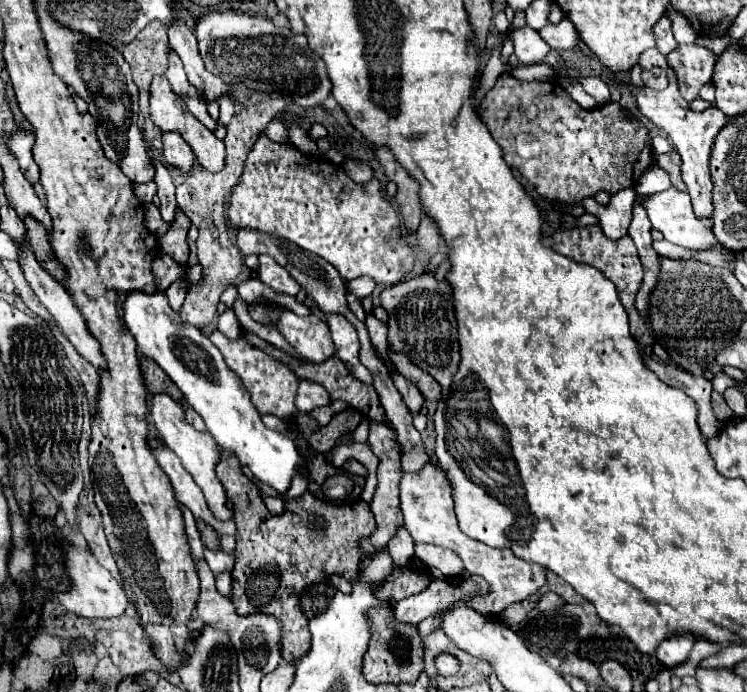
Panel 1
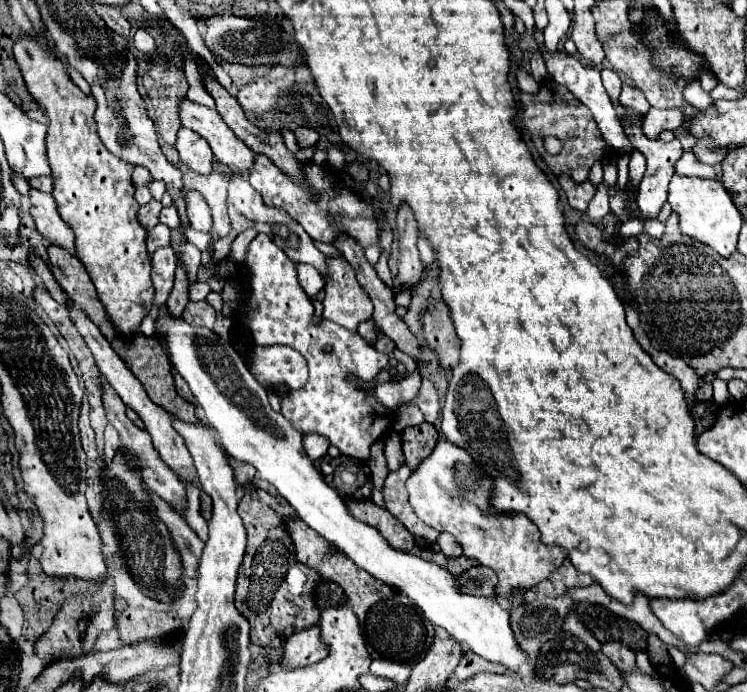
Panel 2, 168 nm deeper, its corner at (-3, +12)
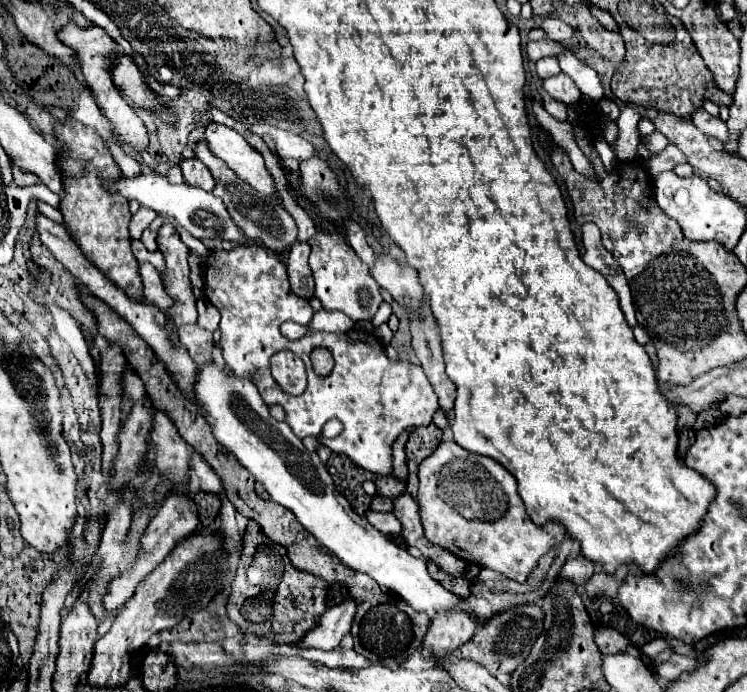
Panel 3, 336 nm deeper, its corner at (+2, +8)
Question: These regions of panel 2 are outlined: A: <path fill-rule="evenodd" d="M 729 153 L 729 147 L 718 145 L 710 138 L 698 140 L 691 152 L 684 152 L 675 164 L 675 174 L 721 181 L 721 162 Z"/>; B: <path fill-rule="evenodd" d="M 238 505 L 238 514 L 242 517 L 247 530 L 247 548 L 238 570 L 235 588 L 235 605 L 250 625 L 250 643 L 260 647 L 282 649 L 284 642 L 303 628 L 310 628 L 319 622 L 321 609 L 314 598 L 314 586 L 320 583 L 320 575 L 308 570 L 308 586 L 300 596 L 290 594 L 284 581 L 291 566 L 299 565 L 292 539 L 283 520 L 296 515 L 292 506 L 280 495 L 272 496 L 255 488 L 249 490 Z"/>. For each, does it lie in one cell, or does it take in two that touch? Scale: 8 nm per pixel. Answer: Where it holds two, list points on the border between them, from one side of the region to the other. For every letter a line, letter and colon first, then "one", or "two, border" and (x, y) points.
A: two, border (692, 152), (699, 161), (715, 166), (719, 170)
B: one

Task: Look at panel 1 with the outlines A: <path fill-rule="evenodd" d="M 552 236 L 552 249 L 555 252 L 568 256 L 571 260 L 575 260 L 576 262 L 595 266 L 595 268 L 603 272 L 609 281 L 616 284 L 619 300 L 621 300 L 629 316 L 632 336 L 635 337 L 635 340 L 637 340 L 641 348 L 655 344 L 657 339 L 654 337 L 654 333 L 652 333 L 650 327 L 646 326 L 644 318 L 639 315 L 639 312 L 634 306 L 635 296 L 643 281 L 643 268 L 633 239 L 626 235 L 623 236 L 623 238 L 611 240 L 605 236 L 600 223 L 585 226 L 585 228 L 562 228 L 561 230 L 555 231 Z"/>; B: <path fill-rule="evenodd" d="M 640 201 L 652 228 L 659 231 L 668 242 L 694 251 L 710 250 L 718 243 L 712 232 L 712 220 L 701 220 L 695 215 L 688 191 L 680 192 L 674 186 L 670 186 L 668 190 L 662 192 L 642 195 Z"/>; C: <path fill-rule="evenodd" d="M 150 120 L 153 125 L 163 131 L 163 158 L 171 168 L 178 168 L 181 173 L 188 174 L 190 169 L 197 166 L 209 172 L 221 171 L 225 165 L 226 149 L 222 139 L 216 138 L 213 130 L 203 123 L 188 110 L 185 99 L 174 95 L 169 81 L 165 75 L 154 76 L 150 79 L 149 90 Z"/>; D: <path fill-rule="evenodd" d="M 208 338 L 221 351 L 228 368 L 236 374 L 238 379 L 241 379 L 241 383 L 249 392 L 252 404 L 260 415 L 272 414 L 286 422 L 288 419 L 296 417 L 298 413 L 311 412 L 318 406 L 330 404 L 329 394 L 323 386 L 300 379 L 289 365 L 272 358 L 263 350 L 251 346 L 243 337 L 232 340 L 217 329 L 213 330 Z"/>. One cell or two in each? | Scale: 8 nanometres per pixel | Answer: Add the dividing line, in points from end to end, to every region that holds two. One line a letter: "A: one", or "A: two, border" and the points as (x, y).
A: one
B: one
C: two, border (163, 132), (175, 130), (193, 152), (195, 164)
D: two, border (300, 379), (295, 396), (295, 405), (298, 412)

